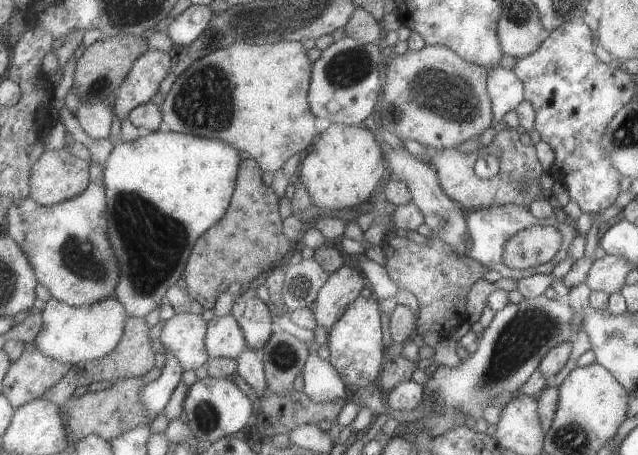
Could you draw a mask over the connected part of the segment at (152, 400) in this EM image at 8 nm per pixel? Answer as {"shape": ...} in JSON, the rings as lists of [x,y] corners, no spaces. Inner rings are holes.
{"shape":[[[172,350],[164,352],[167,363],[162,369],[162,374],[157,380],[144,386],[144,390],[140,392],[140,400],[142,404],[150,407],[149,414],[152,418],[164,412],[164,408],[170,403],[174,390],[180,386],[186,372],[182,364],[178,362],[178,358],[172,354]]]}

